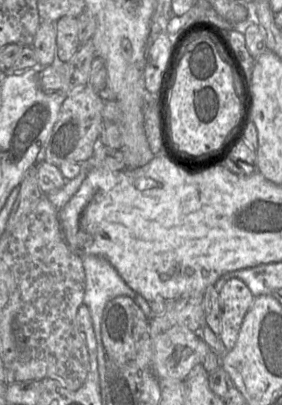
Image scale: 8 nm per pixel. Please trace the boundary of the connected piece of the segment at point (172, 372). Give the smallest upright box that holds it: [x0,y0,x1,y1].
[153,326,212,381]

